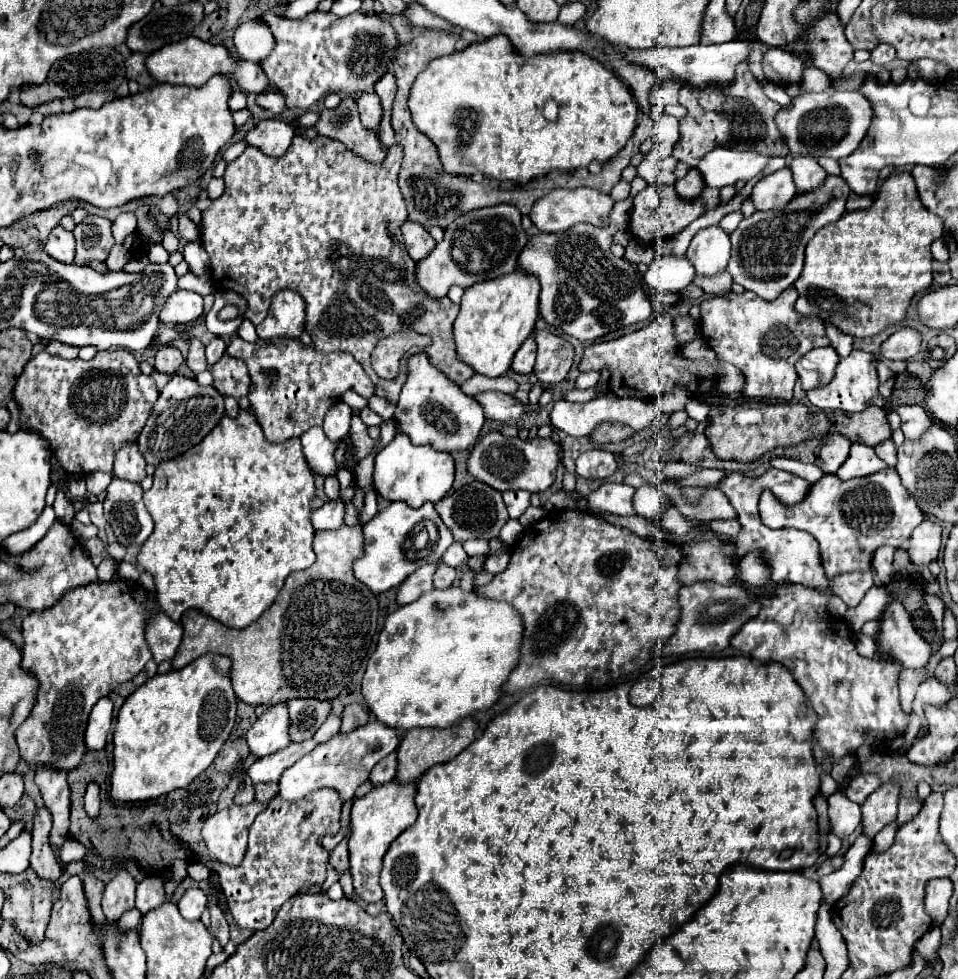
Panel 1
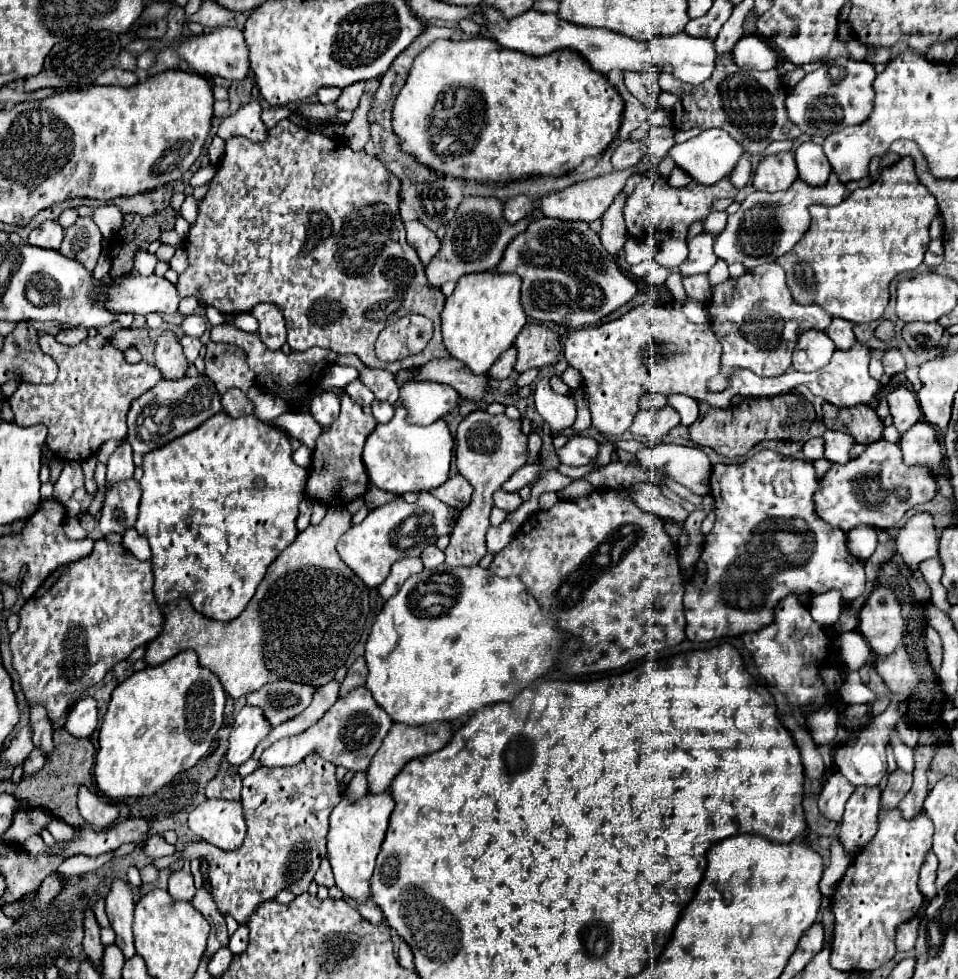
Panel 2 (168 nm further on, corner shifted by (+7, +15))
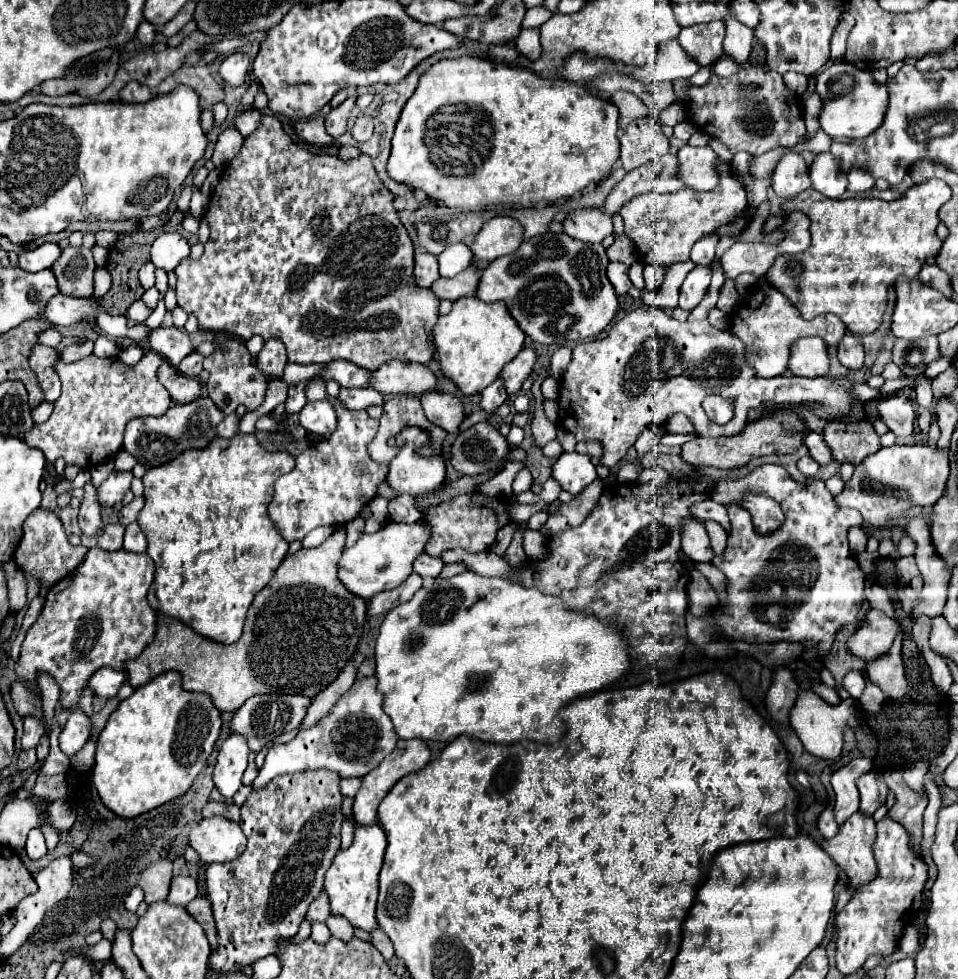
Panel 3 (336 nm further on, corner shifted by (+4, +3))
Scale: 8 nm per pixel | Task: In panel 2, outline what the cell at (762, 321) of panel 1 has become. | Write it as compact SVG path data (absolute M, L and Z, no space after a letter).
M776 263L760 265L738 279L728 279L726 283L716 285L708 311L714 333L724 347L724 369L712 377L712 381L708 381L708 389L712 391L726 389L728 379L736 369L750 369L760 377L782 375L790 367L792 353L800 337L800 325L802 333L808 329L826 331L832 321L832 315L818 305L794 303L790 289L786 287L784 269Z

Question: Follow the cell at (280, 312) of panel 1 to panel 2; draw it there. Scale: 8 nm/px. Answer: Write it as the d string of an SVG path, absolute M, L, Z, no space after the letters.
M260 303L256 305L252 315L260 323L260 329L258 329L260 341L272 351L280 349L286 343L286 325L284 325L284 317L280 309L276 309L276 305Z

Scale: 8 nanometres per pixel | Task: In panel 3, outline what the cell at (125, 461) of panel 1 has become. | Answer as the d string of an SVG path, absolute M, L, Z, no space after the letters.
M113 471L107 477L107 481L97 489L101 507L111 507L111 505L119 503L125 497L125 493L129 491L131 479L133 479L131 471Z

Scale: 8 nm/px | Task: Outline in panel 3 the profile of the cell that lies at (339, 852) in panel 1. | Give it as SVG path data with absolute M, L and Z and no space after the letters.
M321 891L319 897L315 897L315 901L309 905L307 911L309 921L325 921L329 917L329 895L325 891Z

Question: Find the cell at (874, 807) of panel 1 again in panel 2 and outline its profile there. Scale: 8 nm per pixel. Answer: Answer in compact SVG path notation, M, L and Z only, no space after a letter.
M858 787L848 799L840 823L840 841L852 857L876 835L878 809L880 809L878 787Z

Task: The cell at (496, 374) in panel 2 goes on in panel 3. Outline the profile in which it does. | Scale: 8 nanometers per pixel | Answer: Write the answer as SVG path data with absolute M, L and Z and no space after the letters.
M501 377L499 379L495 379L489 387L485 387L483 391L481 391L481 407L485 409L485 411L495 411L501 403L505 403L507 401L507 391L505 391L505 385L503 385L503 381L501 381Z

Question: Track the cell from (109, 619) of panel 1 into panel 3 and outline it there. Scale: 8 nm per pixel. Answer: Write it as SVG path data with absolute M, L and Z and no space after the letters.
M101 547L89 549L83 565L71 571L67 577L57 581L45 595L45 605L39 619L31 625L25 635L21 655L15 661L15 673L21 683L35 685L41 673L51 675L61 689L61 705L73 709L83 691L89 687L89 679L101 669L111 667L125 671L125 663L133 661L143 653L147 645L155 641L157 633L157 612L147 603L147 591L153 583L155 565L151 557L127 553L127 551L105 551Z

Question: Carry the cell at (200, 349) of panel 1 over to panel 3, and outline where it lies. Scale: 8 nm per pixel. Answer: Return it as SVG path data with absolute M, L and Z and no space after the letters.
M193 351L193 353L189 353L177 367L179 367L179 371L183 371L185 375L189 375L189 377L197 377L199 373L201 373L201 369L203 369L203 355L201 353L197 353L197 351Z

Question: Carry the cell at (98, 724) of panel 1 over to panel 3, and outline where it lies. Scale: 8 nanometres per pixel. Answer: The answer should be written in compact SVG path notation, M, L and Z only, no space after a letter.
M75 711L67 719L67 725L59 735L59 747L65 755L73 757L83 749L89 737L91 737L91 719L83 711Z

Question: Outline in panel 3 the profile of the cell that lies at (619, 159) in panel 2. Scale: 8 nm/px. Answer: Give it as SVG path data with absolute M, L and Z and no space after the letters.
M647 117L643 121L635 121L627 131L619 137L621 141L621 165L629 173L655 157L663 157L669 153L669 141L661 131L663 123L655 117Z

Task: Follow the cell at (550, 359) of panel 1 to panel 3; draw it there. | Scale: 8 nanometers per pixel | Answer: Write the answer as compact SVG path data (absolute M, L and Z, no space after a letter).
M523 347L519 351L519 355L501 373L501 377L505 381L505 389L509 395L513 395L521 389L525 379L533 373L535 365L537 365L537 351L531 347Z

